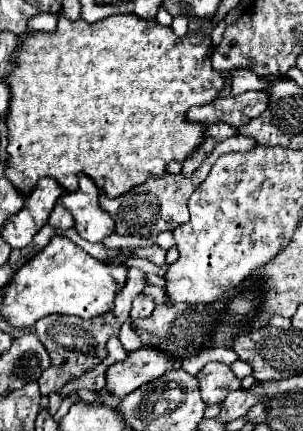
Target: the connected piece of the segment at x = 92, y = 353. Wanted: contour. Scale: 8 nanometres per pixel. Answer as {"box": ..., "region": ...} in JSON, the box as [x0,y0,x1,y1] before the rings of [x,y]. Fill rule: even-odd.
{"box":[34,312,120,396],"region":[[[112,312],[92,320],[82,320],[78,316],[66,316],[66,314],[50,314],[40,318],[34,330],[52,358],[52,368],[44,370],[42,376],[38,378],[40,394],[48,396],[48,394],[60,392],[68,382],[80,378],[86,370],[96,366],[106,356],[106,340],[112,334],[118,334],[120,324],[114,320]]]}

